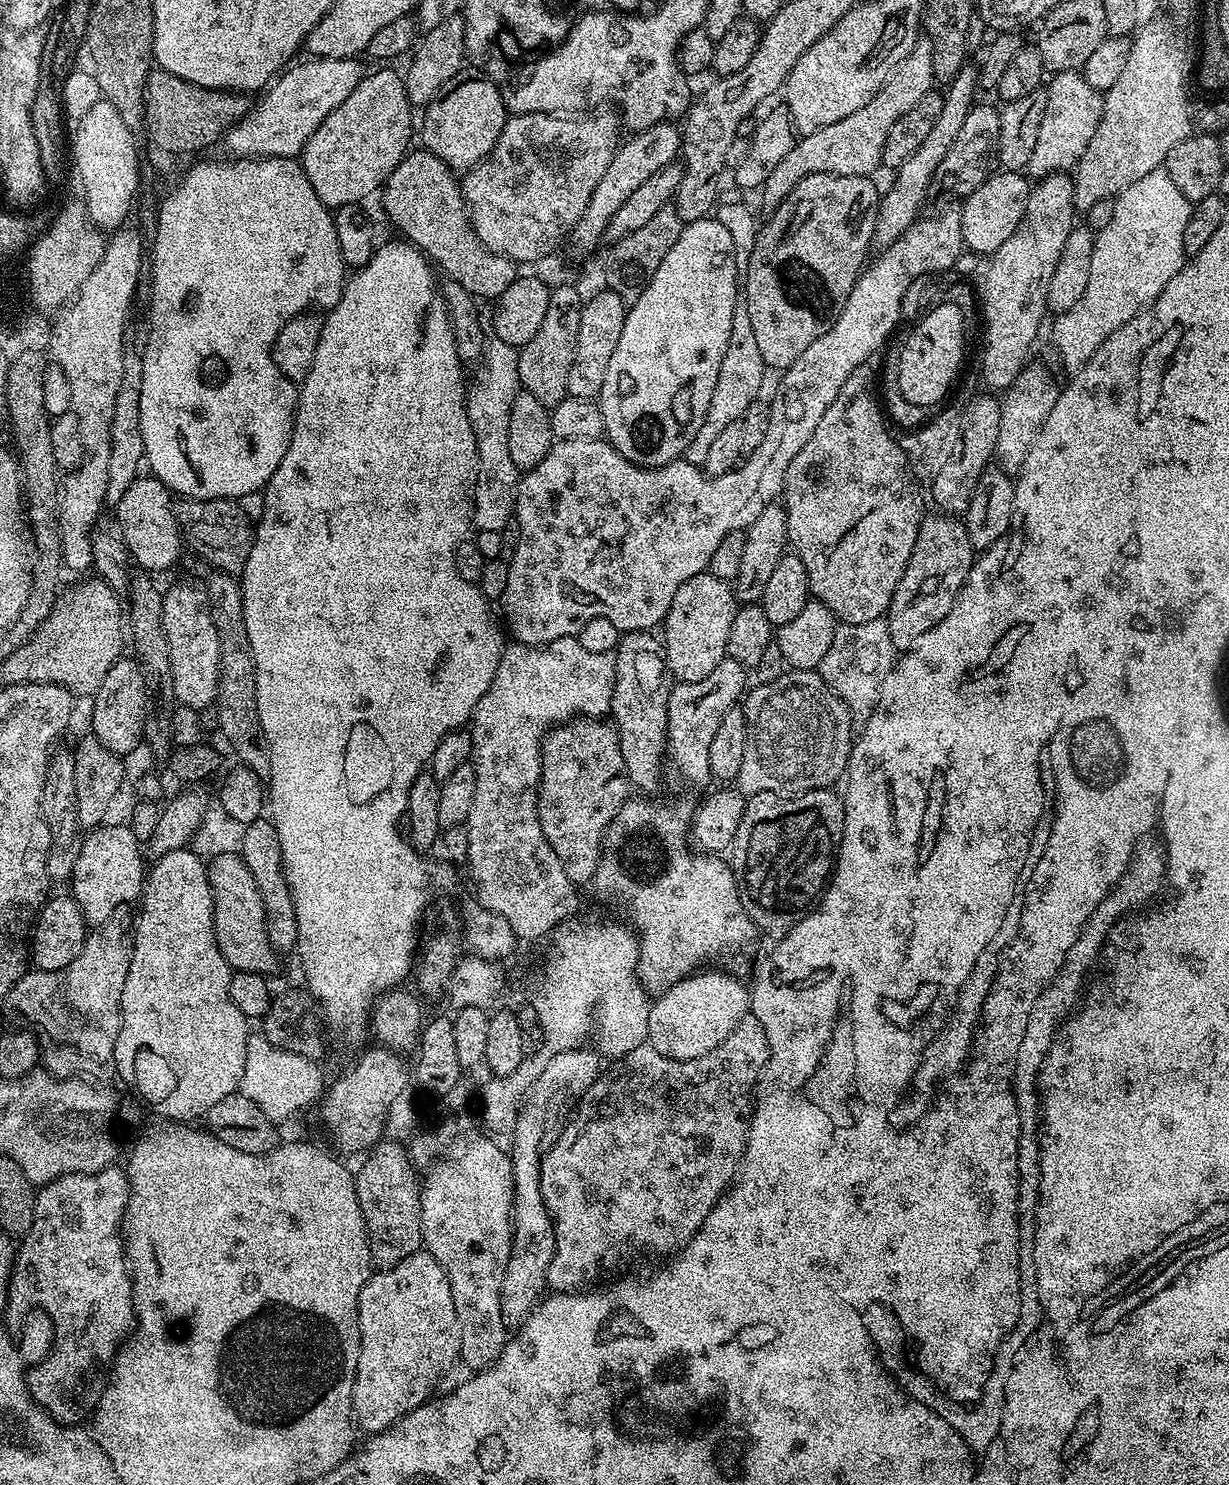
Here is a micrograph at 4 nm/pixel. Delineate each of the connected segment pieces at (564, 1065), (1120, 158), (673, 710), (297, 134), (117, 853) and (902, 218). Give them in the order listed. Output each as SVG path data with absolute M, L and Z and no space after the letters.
M581 1046L568 1052L553 1053L545 1061L542 1074L538 1074L538 1078L534 1078L528 1087L516 1124L512 1127L512 1249L508 1269L502 1278L502 1322L505 1329L519 1328L545 1295L556 1239L552 1216L542 1198L540 1167L545 1154L554 1142L558 1142L577 1103L600 1077L601 1071L601 1057L591 1047Z
M1152 20L1141 23L1131 37L1130 55L1126 57L1126 67L1122 74L1103 93L1104 109L1098 122L1098 130L1094 130L1094 138L1090 138L1090 146L1076 163L1072 176L1074 190L1073 205L1075 211L1086 214L1094 206L1094 202L1112 200L1119 196L1123 188L1129 188L1138 178L1157 171L1163 165L1166 154L1178 146L1187 136L1193 135L1194 125L1190 111L1190 95L1188 96L1188 76L1190 80L1190 60L1188 64L1188 48L1182 37L1176 33L1173 21Z
M725 659L702 678L702 682L677 683L670 694L668 703L668 742L666 756L680 771L684 780L692 784L709 783L712 780L710 770L710 741L727 712L737 707L738 701L745 695L744 675L746 669L737 660Z
M304 58L304 61L293 63L284 69L270 87L259 97L260 105L253 107L240 123L234 124L222 137L222 147L232 158L259 158L273 156L291 160L299 157L304 151L306 142L318 126L346 98L350 98L350 90L358 86L358 82L366 74L360 69L359 59L321 60Z
M105 823L93 828L80 841L78 862L70 877L70 895L82 910L85 921L92 926L103 926L111 916L121 911L123 904L139 901L146 883L146 863L140 857L141 841L134 838L127 823Z
M972 62L965 63L962 70L953 80L947 81L942 95L942 111L938 113L938 119L934 122L934 127L928 132L927 137L920 143L918 150L906 162L902 162L899 168L895 169L892 180L892 188L883 189L880 197L880 206L876 210L876 221L874 222L874 234L872 235L873 245L877 249L883 250L891 246L898 238L906 232L916 219L921 215L920 207L928 200L928 187L934 178L934 170L946 158L946 153L950 151L950 146L954 146L954 138L958 138L963 124L966 122L966 114L970 114L972 105L977 103L978 85L980 74L977 65Z

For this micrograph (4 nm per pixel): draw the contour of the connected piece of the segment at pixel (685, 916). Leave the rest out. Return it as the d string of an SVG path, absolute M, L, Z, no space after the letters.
M635 798L625 800L624 805L618 810L618 814L614 814L614 818L610 822L608 829L604 831L604 845L600 847L600 861L596 867L594 878L590 882L590 888L593 888L606 903L617 904L617 906L628 915L628 919L626 919L627 923L634 929L640 942L640 961L636 967L640 984L650 994L661 994L697 970L711 965L708 964L711 960L728 960L731 956L738 955L755 936L758 936L758 929L756 925L752 923L752 919L748 917L746 910L742 906L742 898L738 894L738 886L736 885L734 874L732 873L731 863L716 854L697 854L690 847L689 809L687 812L686 809L675 808L672 804L651 804L651 802L648 801L651 799L640 799L644 800L635 800Z

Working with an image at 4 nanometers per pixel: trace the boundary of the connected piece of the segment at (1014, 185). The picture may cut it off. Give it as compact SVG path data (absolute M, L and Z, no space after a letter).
M996 170L984 179L978 190L965 196L959 209L965 249L980 258L991 257L998 246L1018 230L1018 222L1022 222L1022 214L1026 214L1029 191L1030 180L1023 171Z

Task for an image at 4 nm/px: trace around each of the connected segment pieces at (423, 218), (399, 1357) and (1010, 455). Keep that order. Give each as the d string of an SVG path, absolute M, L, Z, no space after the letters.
M428 149L418 150L404 156L402 162L391 172L381 191L382 206L389 220L402 232L400 234L409 243L415 245L438 268L440 266L449 279L458 282L474 298L495 300L504 294L507 287L512 285L520 275L519 263L508 256L490 252L485 247L472 228L472 219L465 202L463 187L455 171Z
M427 1250L415 1252L410 1258L398 1262L393 1268L373 1271L372 1277L360 1295L358 1302L358 1322L360 1323L360 1353L358 1354L358 1370L354 1374L354 1390L352 1391L352 1419L355 1427L364 1434L384 1432L391 1424L398 1422L406 1414L410 1414L419 1405L425 1403L433 1395L432 1387L444 1376L444 1371L453 1363L457 1363L460 1354L460 1327L458 1314L454 1314L454 1298L450 1294L450 1282L442 1270L442 1266Z
M1029 362L1014 378L1014 382L1003 389L998 414L998 442L996 443L995 463L1003 472L1018 474L1030 454L1030 446L1038 438L1046 418L1050 418L1050 410L1054 410L1054 402L1058 398L1061 385L1055 384L1048 377L1048 372L1040 364Z

